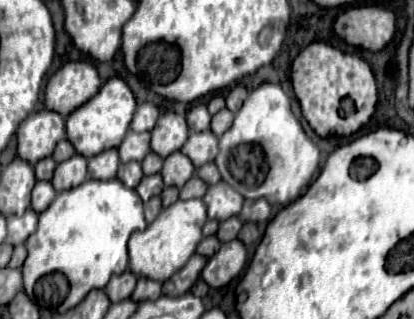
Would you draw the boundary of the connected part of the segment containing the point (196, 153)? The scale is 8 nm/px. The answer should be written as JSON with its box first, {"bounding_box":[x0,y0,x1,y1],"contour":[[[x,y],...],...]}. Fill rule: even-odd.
{"bounding_box":[181,130,219,168],"contour":[[[207,130],[207,132],[193,132],[193,134],[189,134],[189,138],[183,144],[181,152],[185,156],[189,156],[197,168],[201,168],[203,164],[215,160],[215,156],[219,152],[217,136],[211,130]]]}

